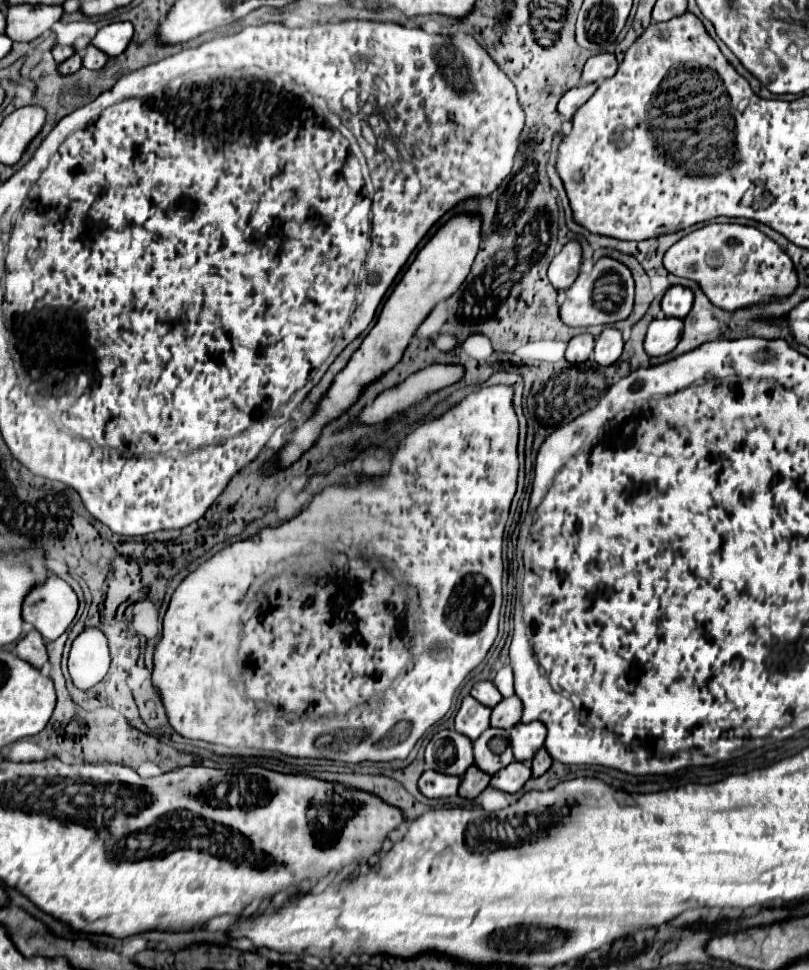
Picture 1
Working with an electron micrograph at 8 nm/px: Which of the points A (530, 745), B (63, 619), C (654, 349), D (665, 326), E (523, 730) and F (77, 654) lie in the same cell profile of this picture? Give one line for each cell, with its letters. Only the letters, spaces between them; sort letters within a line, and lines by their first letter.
A E
B
C D
F

